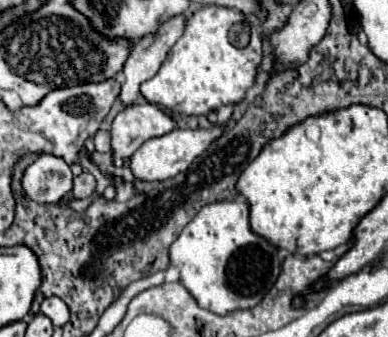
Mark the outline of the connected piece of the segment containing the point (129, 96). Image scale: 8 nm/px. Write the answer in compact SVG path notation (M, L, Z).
M173 16L169 22L161 26L161 30L157 30L157 34L151 34L149 38L139 40L137 44L133 42L129 58L123 66L125 82L119 94L119 100L125 108L129 108L139 96L139 86L157 74L161 62L165 60L167 52L177 42L177 38L181 38L183 30L185 18Z

